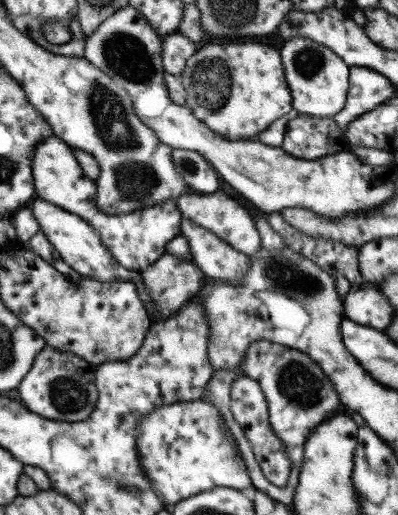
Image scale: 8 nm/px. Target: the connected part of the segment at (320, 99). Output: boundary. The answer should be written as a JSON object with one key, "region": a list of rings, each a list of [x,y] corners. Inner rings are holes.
{"region":[[[294,36],[281,46],[279,54],[281,54],[285,80],[291,90],[291,106],[297,112],[331,119],[344,107],[348,94],[350,66],[346,65],[334,52],[308,38]]]}

